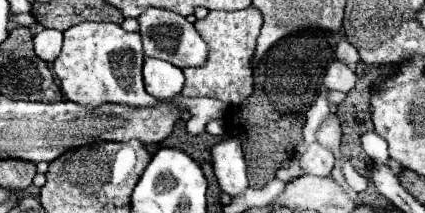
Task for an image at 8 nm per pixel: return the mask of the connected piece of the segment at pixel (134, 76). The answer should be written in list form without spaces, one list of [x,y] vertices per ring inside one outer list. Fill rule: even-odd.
[[[79,23],[65,31],[63,49],[53,61],[53,73],[59,77],[61,91],[67,99],[91,109],[107,101],[147,107],[155,105],[157,99],[151,97],[143,87],[143,59],[145,55],[139,33],[129,33],[117,23]]]

